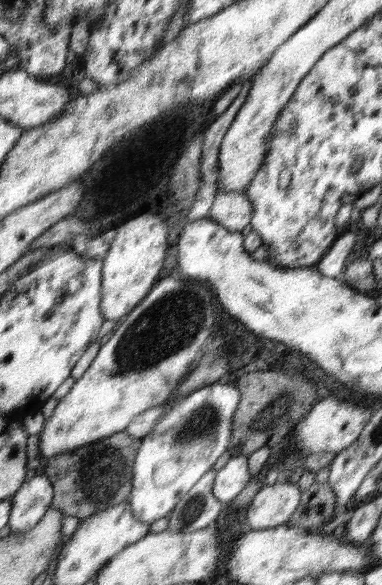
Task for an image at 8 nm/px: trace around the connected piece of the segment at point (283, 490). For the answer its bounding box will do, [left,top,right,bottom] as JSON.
[246,479,301,531]

